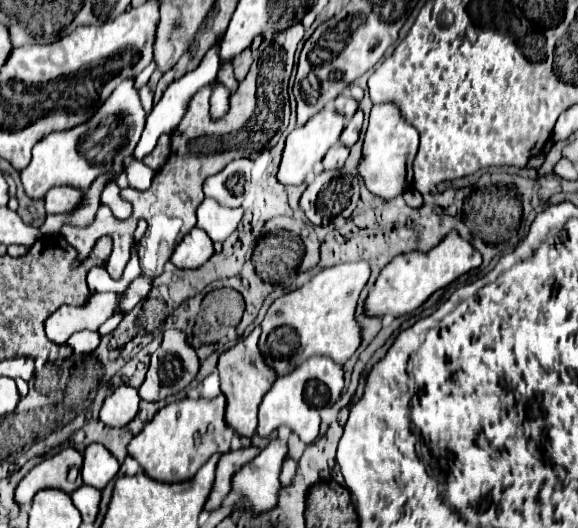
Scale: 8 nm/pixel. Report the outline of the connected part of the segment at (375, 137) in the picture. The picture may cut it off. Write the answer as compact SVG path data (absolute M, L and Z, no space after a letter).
M392 102L374 104L370 112L368 132L362 146L364 158L360 160L358 166L360 176L366 182L366 188L384 200L392 200L400 196L408 188L410 158L416 156L416 150L418 150L418 132L412 124L404 120L404 114Z

